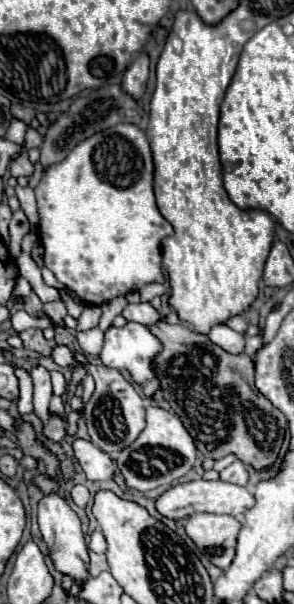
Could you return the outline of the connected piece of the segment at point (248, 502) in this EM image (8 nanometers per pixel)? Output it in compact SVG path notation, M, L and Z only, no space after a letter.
M189 481L189 483L179 483L179 485L171 485L167 491L163 491L157 499L155 499L155 509L173 521L185 519L193 513L227 513L227 515L243 515L247 509L251 509L255 505L255 499L251 495L251 491L247 487L239 487L239 485L231 485L225 481Z

